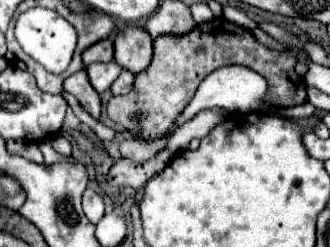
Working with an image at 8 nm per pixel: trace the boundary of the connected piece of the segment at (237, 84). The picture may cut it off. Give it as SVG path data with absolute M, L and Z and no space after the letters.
M223 66L219 70L213 70L199 86L195 98L189 102L187 110L179 116L179 126L183 122L187 122L189 118L193 118L197 112L205 110L205 108L213 108L213 106L219 106L219 108L225 108L227 112L231 114L249 114L249 112L257 112L261 108L265 108L265 96L267 96L267 90L269 90L269 84L263 76L255 74L255 70L249 70L245 66Z

